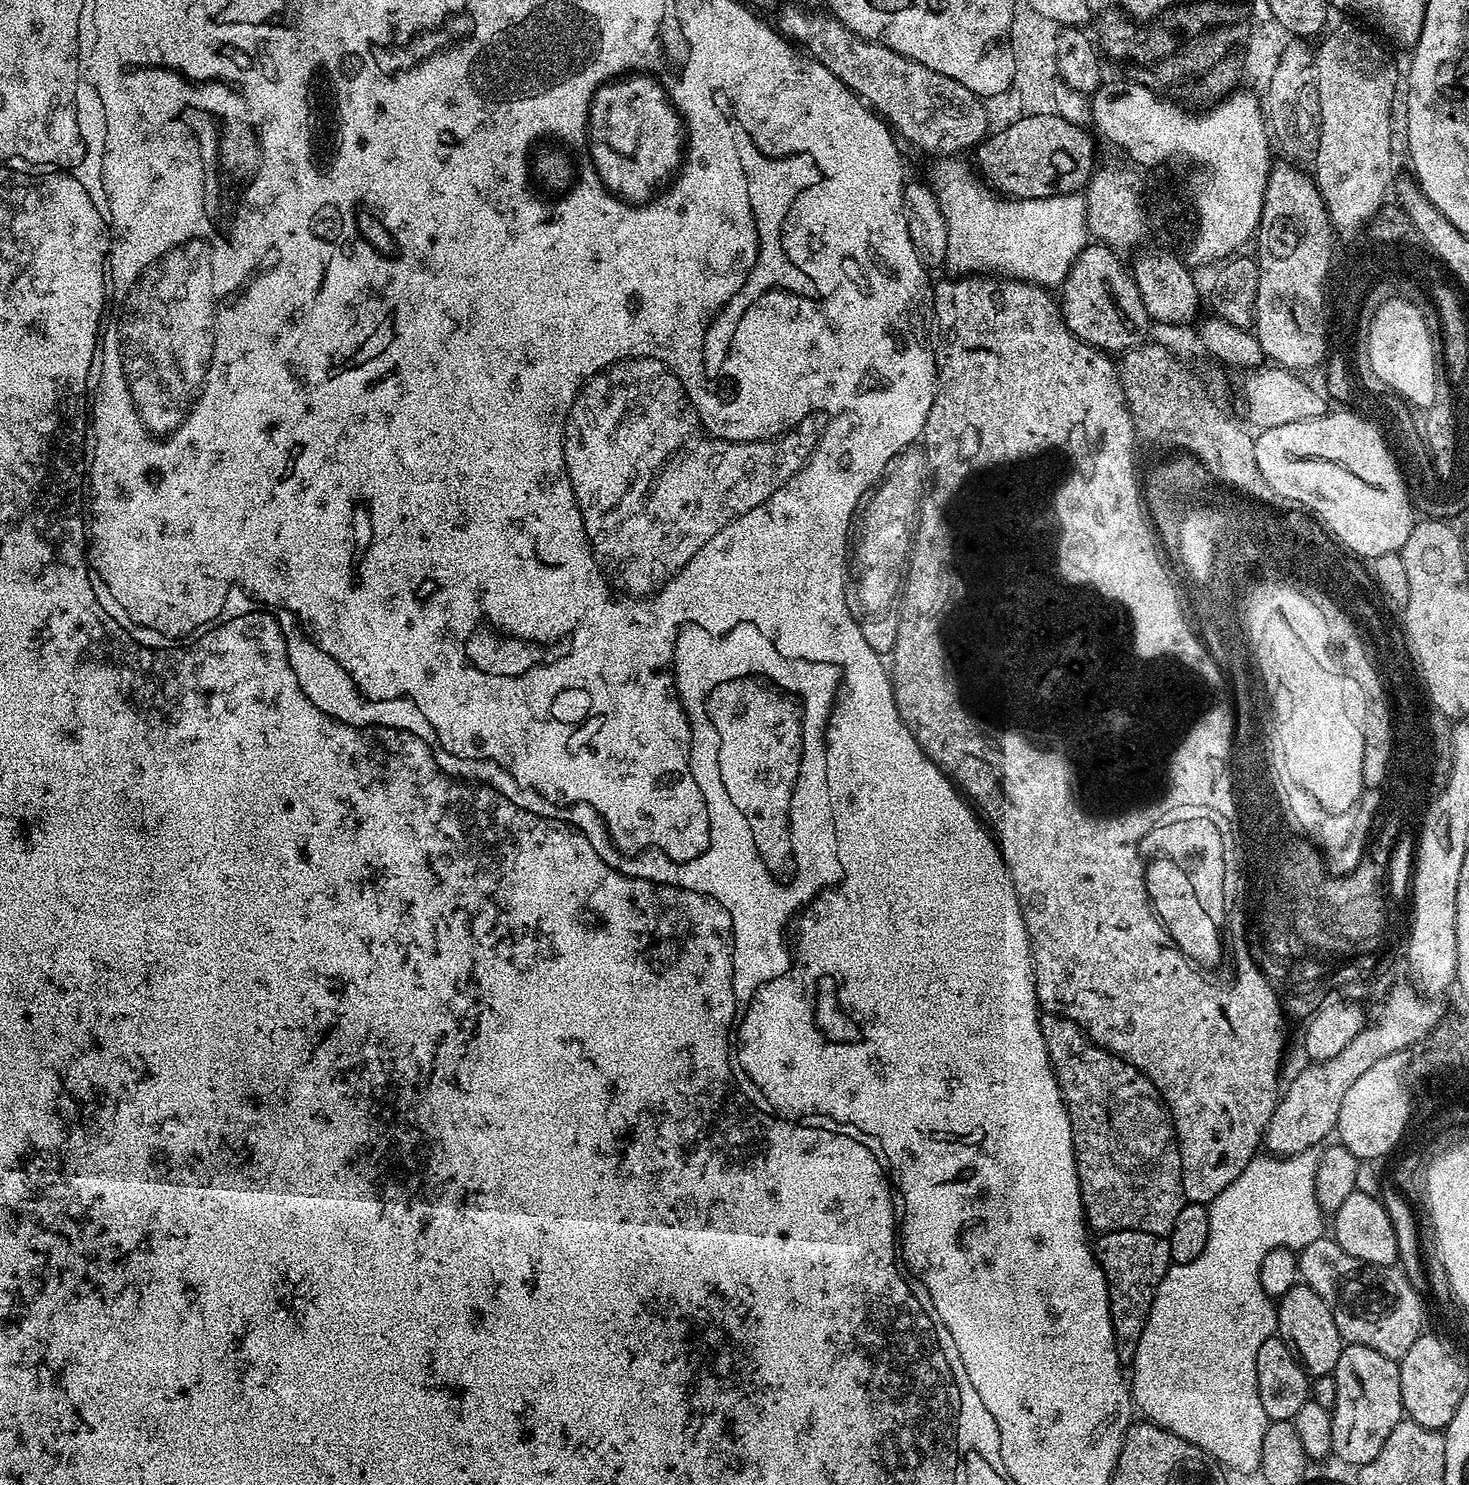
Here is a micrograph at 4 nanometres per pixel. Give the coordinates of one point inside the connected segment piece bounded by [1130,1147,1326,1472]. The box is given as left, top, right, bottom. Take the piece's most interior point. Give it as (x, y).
(1194, 1373)

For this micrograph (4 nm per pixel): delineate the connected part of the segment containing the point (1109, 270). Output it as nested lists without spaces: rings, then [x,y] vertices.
[[[1093,243],[1072,263],[1064,279],[1062,311],[1066,326],[1078,339],[1108,354],[1123,354],[1145,343],[1150,319],[1133,273],[1119,260],[1113,249]]]

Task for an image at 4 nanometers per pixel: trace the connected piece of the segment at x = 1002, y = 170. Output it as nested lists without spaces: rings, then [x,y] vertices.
[[[1034,114],[1026,116],[1006,126],[1000,131],[993,131],[991,135],[975,145],[975,171],[981,180],[993,192],[1014,200],[1037,200],[1051,196],[1072,196],[1083,189],[1092,179],[1092,173],[1097,167],[1096,144],[1092,141],[1093,133],[1087,127],[1066,122],[1066,118],[1055,114]]]

